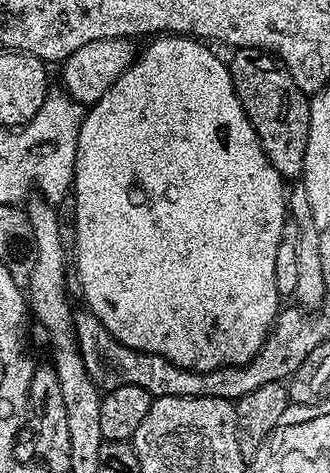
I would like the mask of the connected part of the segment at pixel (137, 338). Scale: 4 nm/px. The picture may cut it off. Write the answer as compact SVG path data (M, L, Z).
M161 34L156 38L150 39L146 44L149 45L147 45L142 52L140 49L140 51L136 53L133 63L129 65L129 69L105 91L103 98L99 98L97 103L92 105L92 107L84 113L81 129L79 130L79 142L77 143L77 153L75 154L75 174L73 175L71 194L75 198L75 230L77 231L75 255L77 255L77 280L81 283L82 294L85 295L84 307L88 309L88 311L93 312L95 318L99 318L99 322L103 322L103 326L107 326L109 333L119 342L123 342L123 346L131 346L135 350L146 352L147 354L159 354L163 358L175 362L175 366L183 366L184 368L195 370L196 372L206 372L207 370L215 370L216 368L249 364L251 358L255 358L255 354L259 354L263 342L269 337L269 331L273 329L273 321L277 319L278 311L283 304L283 297L278 294L277 287L275 286L275 254L279 250L281 235L287 223L287 184L279 174L279 170L275 170L275 166L271 166L271 162L267 158L263 146L257 140L255 130L251 126L251 122L247 118L247 114L243 110L243 106L235 94L235 86L231 82L228 63L226 63L224 59L220 60L220 58L209 49L212 47L210 47L208 43L202 42L200 39L192 36Z

